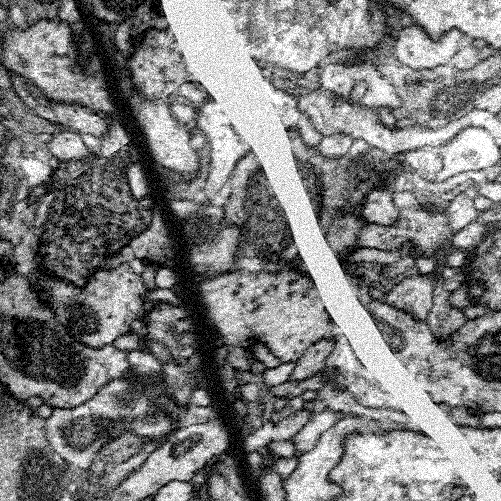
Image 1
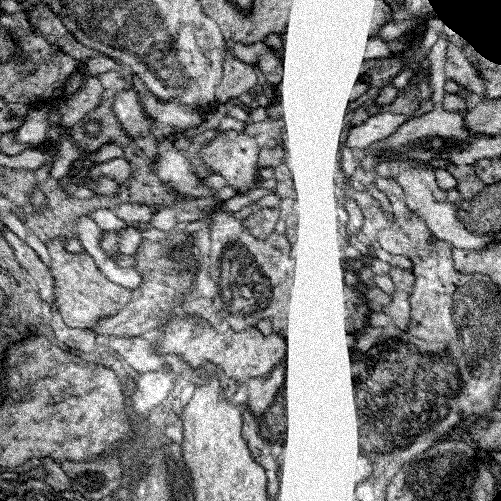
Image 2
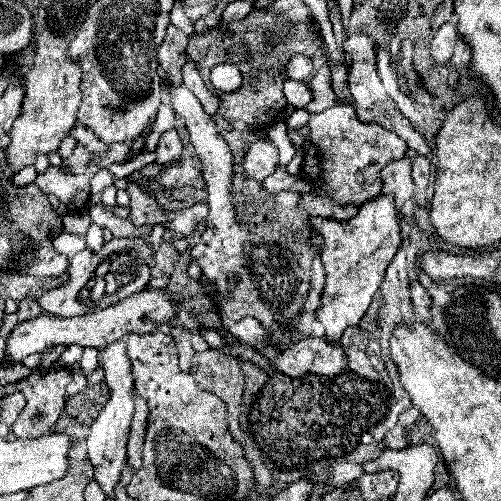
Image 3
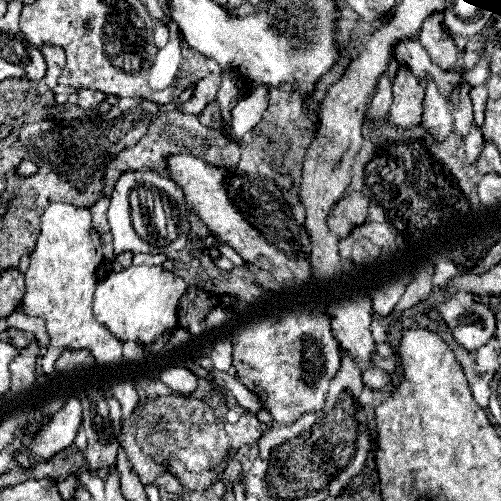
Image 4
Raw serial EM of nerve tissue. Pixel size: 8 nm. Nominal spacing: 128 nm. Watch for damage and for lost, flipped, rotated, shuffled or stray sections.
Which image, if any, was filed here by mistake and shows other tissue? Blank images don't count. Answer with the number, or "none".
none

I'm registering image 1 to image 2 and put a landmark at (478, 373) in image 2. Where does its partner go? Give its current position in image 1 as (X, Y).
(42, 272)

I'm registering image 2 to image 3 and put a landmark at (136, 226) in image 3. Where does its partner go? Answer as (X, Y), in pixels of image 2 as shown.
(274, 141)

